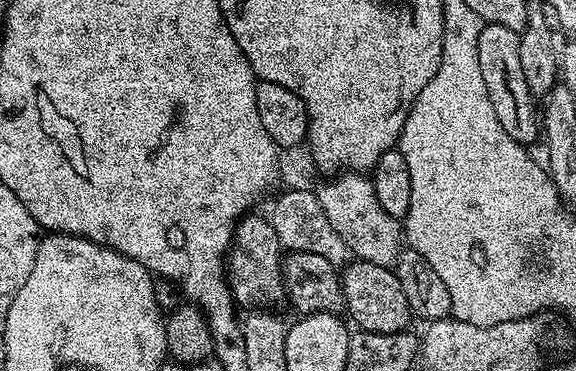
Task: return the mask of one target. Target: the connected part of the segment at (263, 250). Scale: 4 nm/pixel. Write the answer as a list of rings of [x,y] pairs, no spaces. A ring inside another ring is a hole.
[[[252,211],[236,222],[236,230],[232,233],[232,247],[226,258],[226,276],[232,300],[237,306],[272,307],[275,301],[285,300],[282,246],[278,231],[274,231],[267,216],[259,217],[256,211]]]

